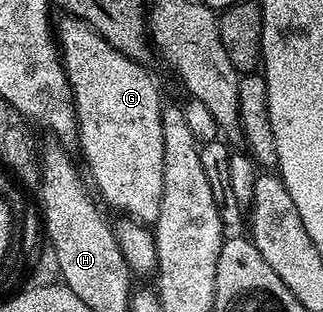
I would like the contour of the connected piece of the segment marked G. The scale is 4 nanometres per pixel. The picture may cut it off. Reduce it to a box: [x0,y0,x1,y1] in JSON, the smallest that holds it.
[55,16,163,227]

